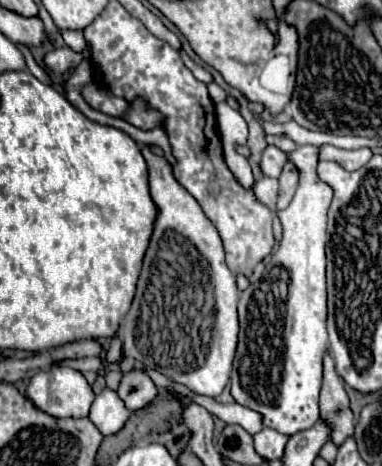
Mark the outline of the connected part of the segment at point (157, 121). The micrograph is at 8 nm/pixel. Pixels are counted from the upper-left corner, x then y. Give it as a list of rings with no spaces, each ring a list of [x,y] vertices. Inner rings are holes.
[[[137,100],[137,104],[121,118],[141,130],[153,130],[163,124],[163,116],[157,110],[149,110],[143,100]]]

